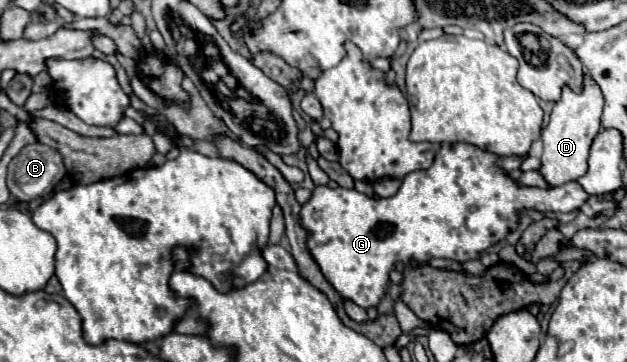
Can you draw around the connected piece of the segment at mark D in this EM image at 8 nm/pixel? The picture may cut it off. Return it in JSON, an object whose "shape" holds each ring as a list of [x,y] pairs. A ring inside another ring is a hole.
{"shape":[[[588,73],[584,75],[584,91],[582,93],[572,93],[572,89],[568,89],[568,87],[562,89],[562,99],[554,105],[550,123],[542,129],[544,153],[540,157],[542,165],[538,171],[550,187],[564,185],[568,181],[576,181],[578,177],[582,177],[586,173],[588,149],[600,131],[602,107],[604,107],[604,97]]]}

